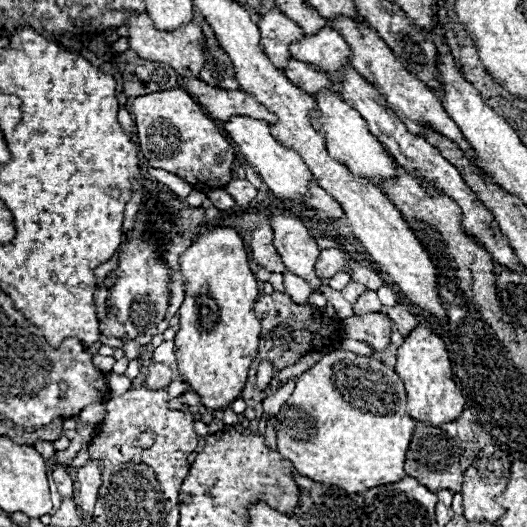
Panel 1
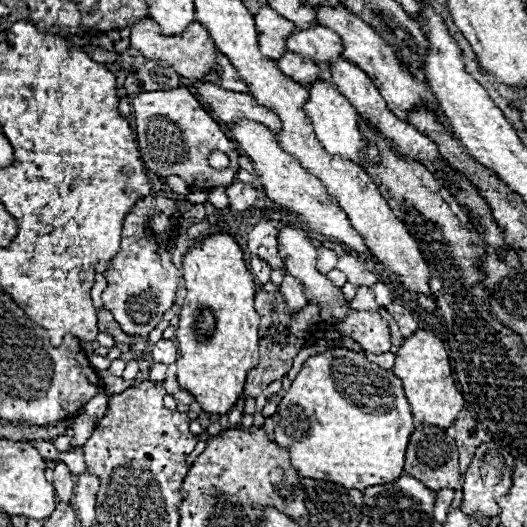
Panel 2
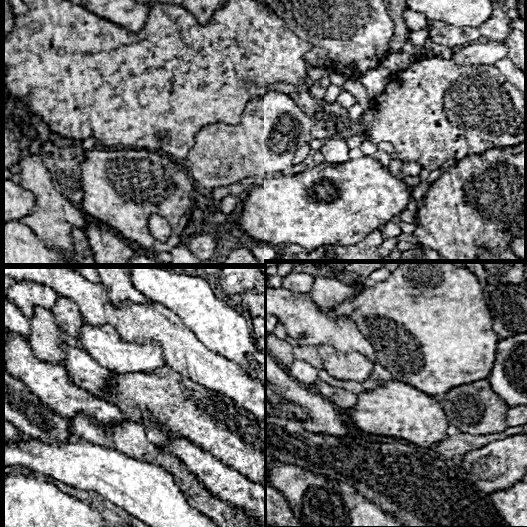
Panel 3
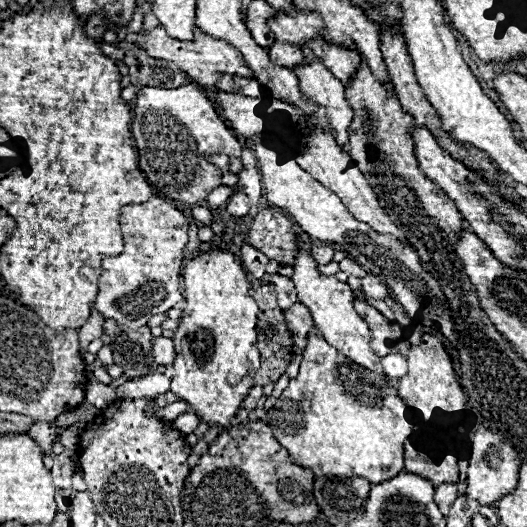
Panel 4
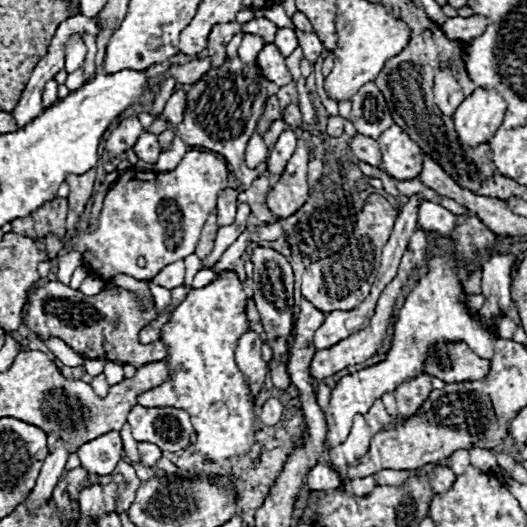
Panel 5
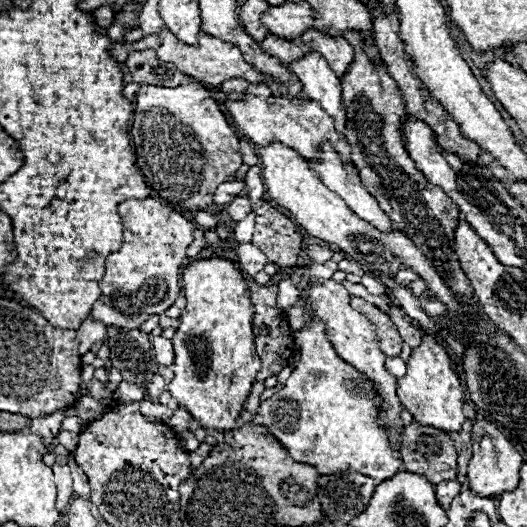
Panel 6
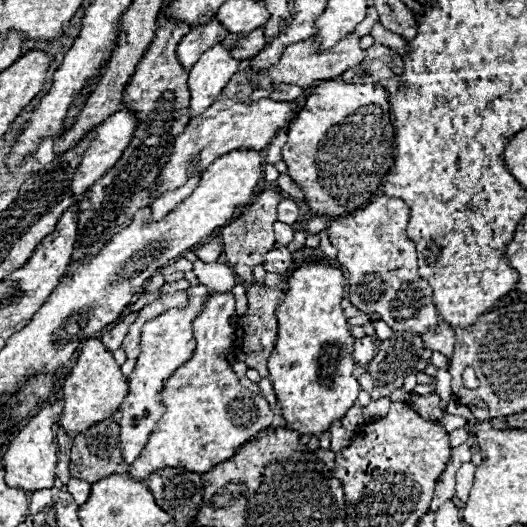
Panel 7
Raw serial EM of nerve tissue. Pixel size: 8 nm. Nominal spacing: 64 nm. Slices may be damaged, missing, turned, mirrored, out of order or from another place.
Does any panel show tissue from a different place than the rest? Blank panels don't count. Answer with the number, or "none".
5

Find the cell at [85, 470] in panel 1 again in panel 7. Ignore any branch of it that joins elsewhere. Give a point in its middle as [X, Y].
[447, 521]

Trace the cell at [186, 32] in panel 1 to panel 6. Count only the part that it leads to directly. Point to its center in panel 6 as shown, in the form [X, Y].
[213, 62]

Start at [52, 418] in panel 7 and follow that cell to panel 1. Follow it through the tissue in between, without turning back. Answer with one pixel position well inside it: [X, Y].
[488, 476]

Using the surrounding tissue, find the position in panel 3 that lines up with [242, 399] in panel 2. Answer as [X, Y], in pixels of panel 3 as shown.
[391, 222]

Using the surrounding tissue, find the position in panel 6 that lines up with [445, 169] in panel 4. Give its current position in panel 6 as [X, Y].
[445, 169]

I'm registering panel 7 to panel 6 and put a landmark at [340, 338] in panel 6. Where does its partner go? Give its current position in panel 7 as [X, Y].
[186, 338]

